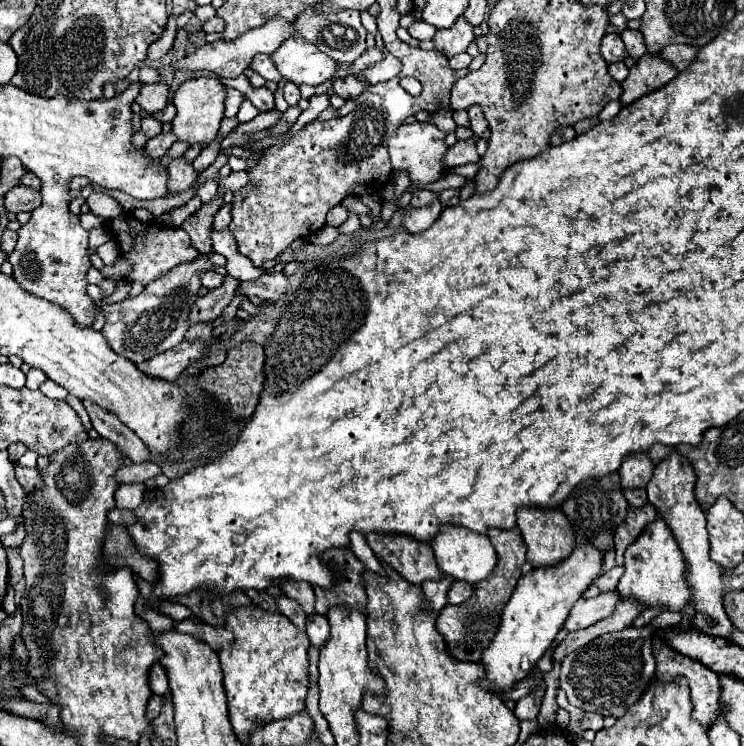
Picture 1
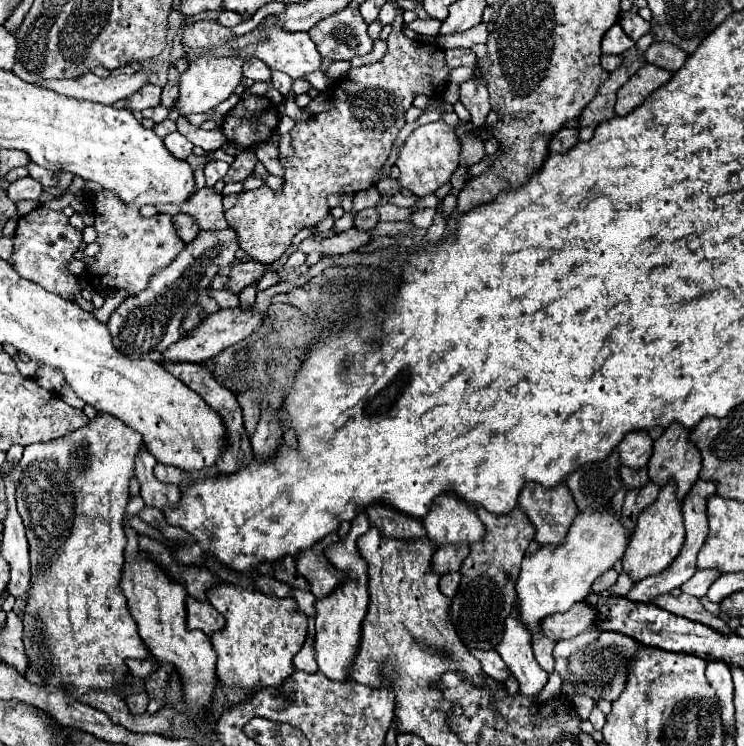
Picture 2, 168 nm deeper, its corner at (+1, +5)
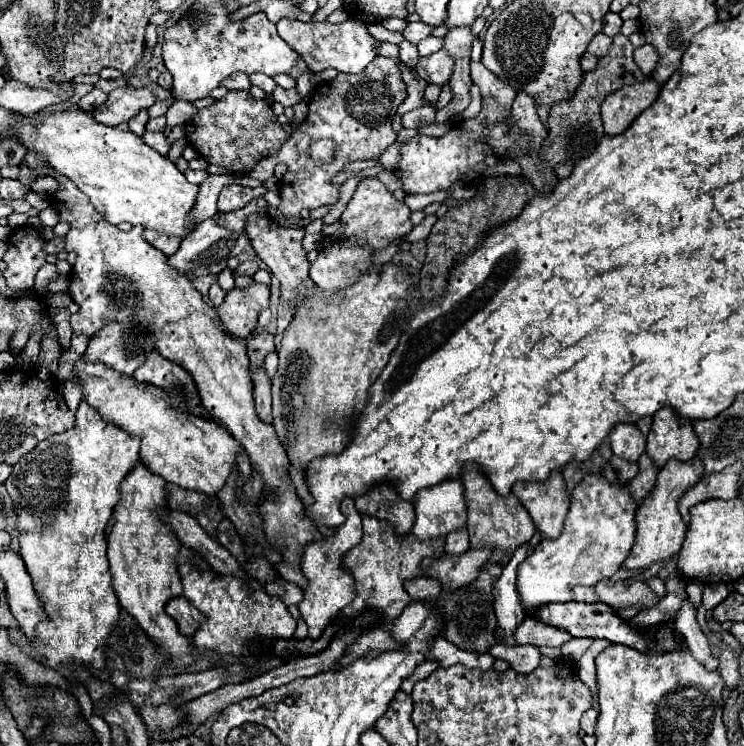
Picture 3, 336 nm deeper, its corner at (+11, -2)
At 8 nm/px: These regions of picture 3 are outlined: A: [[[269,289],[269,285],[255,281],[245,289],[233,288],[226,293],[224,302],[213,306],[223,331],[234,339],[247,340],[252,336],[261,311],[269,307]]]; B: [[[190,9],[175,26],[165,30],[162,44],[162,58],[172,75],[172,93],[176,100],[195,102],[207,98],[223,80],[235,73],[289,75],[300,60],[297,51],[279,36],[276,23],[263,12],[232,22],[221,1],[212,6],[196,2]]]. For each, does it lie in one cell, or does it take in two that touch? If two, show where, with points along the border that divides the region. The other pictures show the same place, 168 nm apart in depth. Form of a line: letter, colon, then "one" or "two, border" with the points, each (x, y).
A: one
B: one

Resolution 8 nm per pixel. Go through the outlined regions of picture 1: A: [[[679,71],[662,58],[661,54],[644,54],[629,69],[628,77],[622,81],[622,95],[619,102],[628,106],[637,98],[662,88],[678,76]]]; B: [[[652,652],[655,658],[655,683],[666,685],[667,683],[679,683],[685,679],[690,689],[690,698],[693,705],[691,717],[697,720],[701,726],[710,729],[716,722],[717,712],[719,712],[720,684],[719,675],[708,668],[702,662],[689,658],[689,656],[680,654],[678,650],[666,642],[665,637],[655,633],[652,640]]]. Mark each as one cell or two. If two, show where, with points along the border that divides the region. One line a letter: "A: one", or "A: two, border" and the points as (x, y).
A: one
B: one

